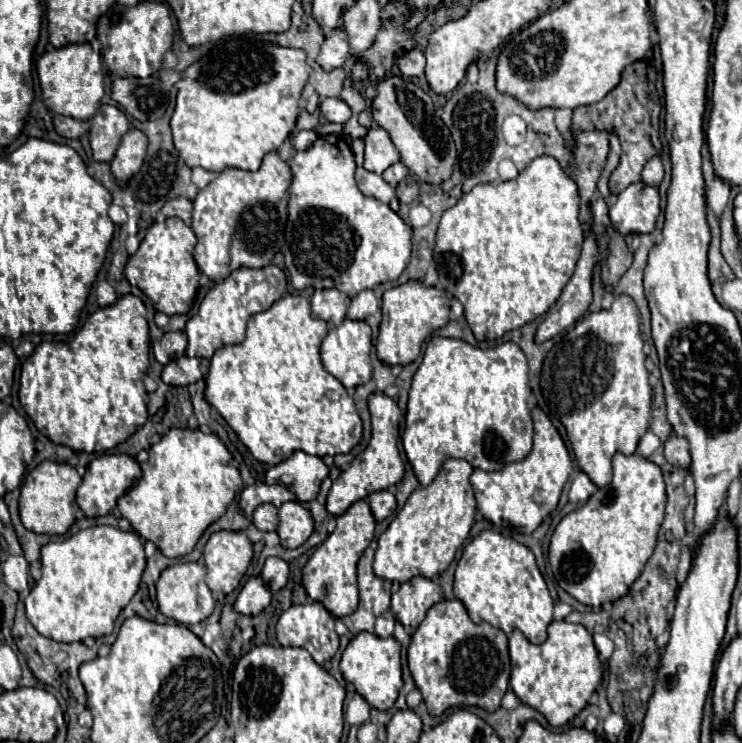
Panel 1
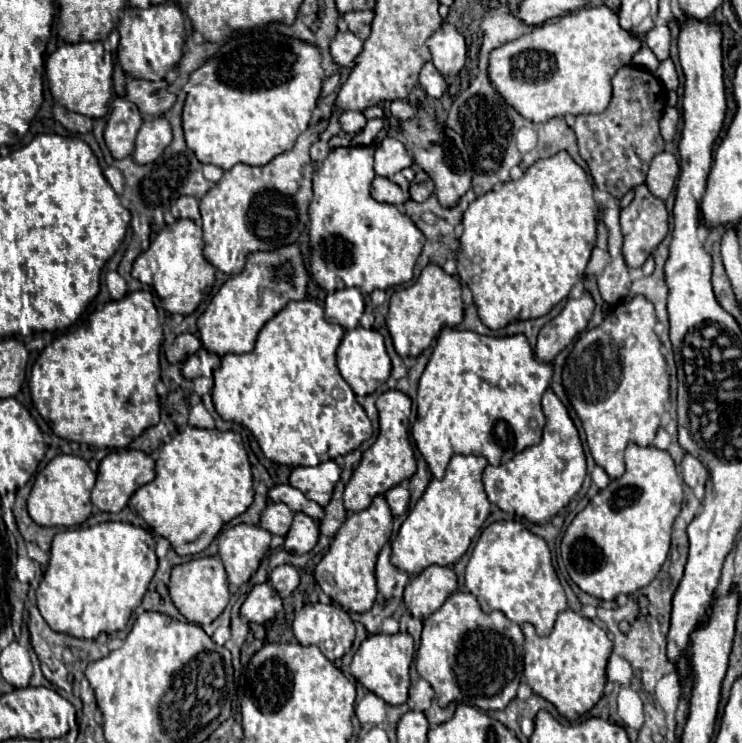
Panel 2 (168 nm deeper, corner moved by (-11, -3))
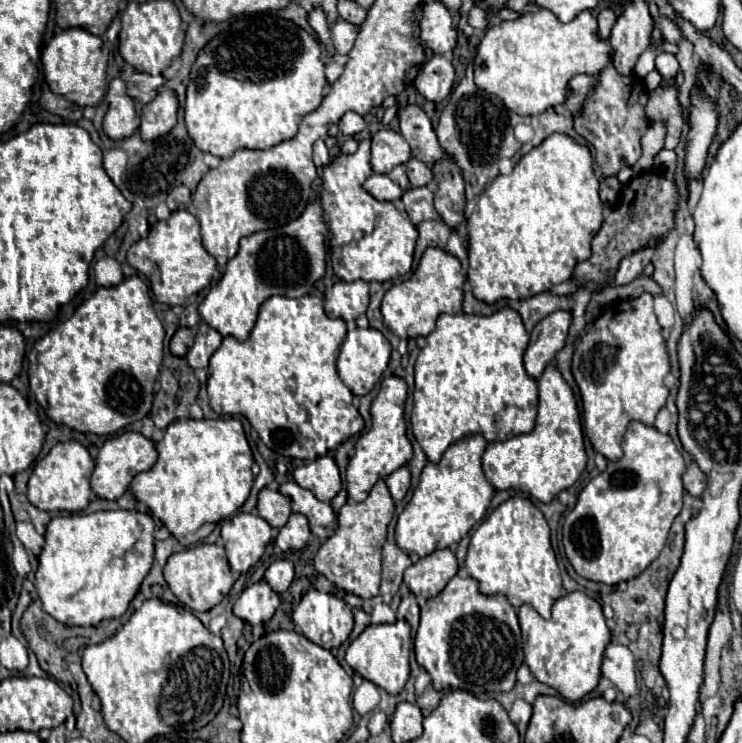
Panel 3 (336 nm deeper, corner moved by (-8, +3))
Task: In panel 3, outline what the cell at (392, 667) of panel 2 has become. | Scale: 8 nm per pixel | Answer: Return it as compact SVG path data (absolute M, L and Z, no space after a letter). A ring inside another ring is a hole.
M397 620L393 624L367 626L347 648L347 664L357 670L365 680L371 680L389 694L399 694L409 680L409 652L411 652L411 628L407 622Z

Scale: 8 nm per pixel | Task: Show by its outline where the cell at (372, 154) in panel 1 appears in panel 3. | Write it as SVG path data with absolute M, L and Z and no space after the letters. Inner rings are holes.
M379 130L371 138L371 166L377 174L389 174L395 166L411 158L409 144L399 132Z

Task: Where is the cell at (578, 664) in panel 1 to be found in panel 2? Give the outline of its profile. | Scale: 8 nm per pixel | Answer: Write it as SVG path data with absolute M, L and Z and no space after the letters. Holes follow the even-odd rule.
M564 610L552 634L538 636L532 624L524 624L524 678L534 694L552 702L556 710L570 722L590 712L602 698L606 684L606 662L612 654L612 642L606 630L596 622L582 618L572 610Z

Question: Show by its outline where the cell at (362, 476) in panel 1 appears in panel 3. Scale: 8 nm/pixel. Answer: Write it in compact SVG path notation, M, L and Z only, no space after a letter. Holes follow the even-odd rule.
M399 376L383 378L381 390L371 404L371 430L359 436L359 440L355 444L355 454L347 466L347 476L345 476L347 494L355 502L363 502L369 496L369 490L373 488L373 484L377 480L387 478L391 472L405 466L413 456L413 448L407 438L407 424L403 418L407 395L408 386L403 378L399 378Z

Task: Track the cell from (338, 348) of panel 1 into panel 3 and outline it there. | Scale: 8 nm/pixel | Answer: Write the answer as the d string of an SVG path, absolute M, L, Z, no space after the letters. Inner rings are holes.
M353 328L347 332L345 342L341 346L339 352L339 360L337 360L337 370L341 380L345 382L347 388L351 388L351 392L355 396L365 396L373 390L373 386L379 382L383 370L387 368L391 356L391 344L389 340L375 328Z

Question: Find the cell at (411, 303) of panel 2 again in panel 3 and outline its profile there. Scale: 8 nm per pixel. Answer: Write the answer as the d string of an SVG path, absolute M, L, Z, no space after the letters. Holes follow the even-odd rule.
M427 248L413 276L397 286L391 286L383 296L381 312L385 326L393 330L399 338L417 338L431 334L435 330L435 320L439 318L441 312L449 314L461 312L463 282L465 272L455 256L451 256L443 248Z

